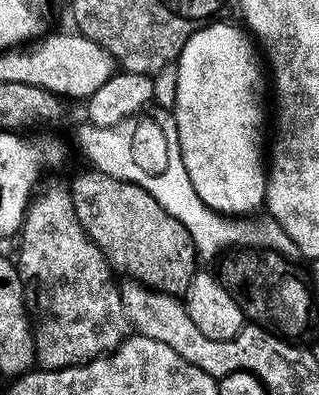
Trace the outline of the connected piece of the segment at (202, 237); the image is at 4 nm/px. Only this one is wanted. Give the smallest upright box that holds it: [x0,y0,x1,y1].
[146,166,279,259]

